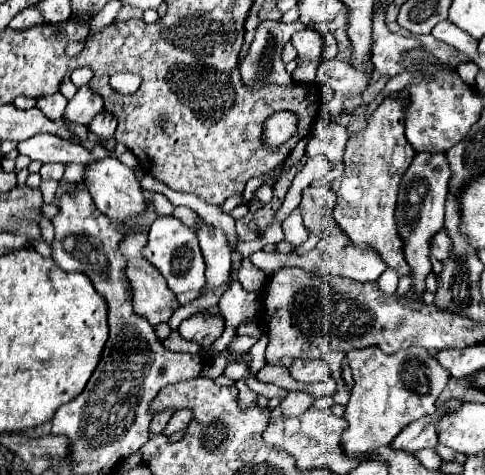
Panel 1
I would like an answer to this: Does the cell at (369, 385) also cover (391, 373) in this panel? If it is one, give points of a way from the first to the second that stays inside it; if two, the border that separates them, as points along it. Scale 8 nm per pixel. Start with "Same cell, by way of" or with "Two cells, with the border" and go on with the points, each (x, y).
Same cell, by way of (377, 375)

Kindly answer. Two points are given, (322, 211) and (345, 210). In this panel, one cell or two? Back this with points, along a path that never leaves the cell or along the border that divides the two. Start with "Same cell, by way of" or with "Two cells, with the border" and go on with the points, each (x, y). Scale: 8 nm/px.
Two cells, with the border (331, 186), (336, 196), (333, 216), (339, 228), (350, 239), (351, 244), (355, 245), (355, 248), (362, 248), (364, 251), (374, 251), (377, 255)

